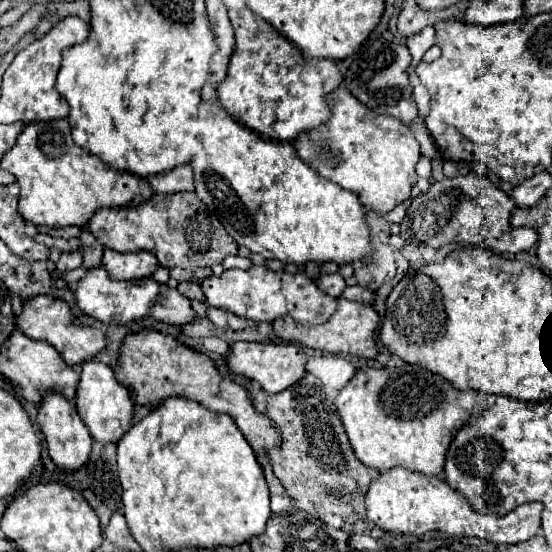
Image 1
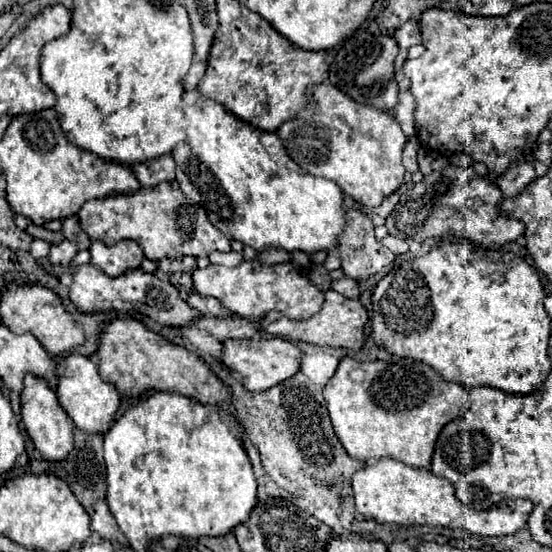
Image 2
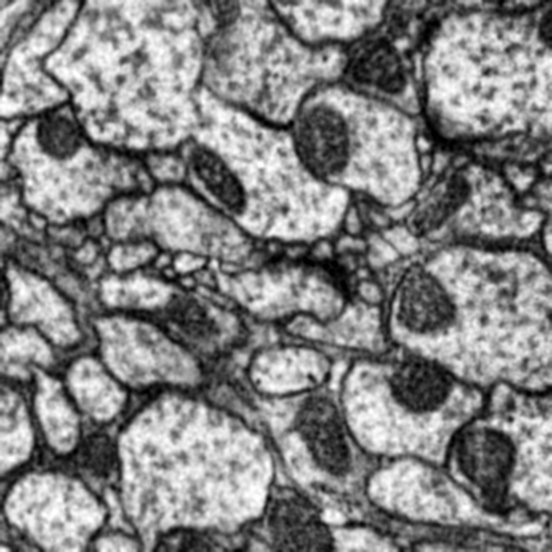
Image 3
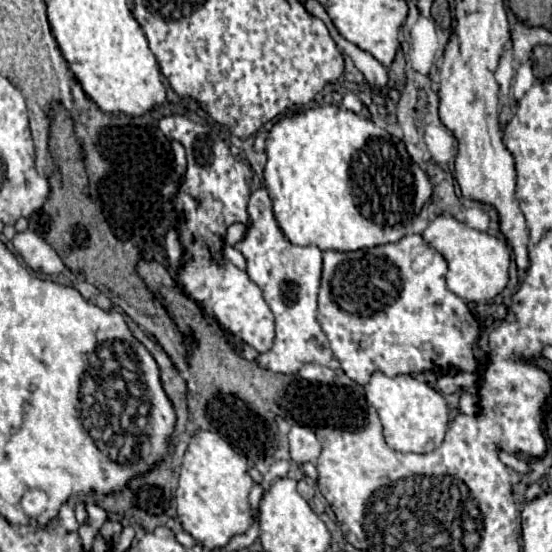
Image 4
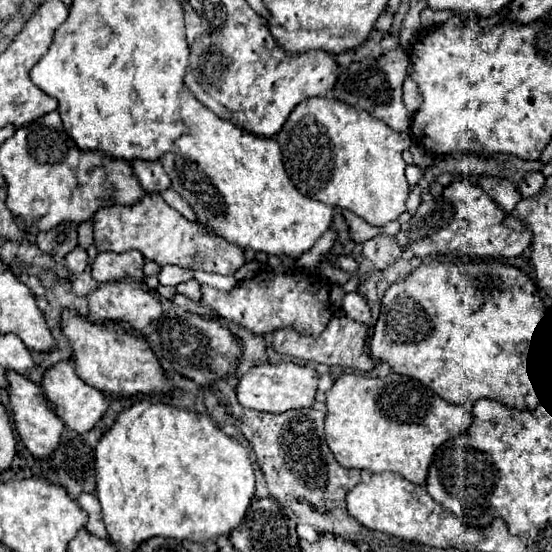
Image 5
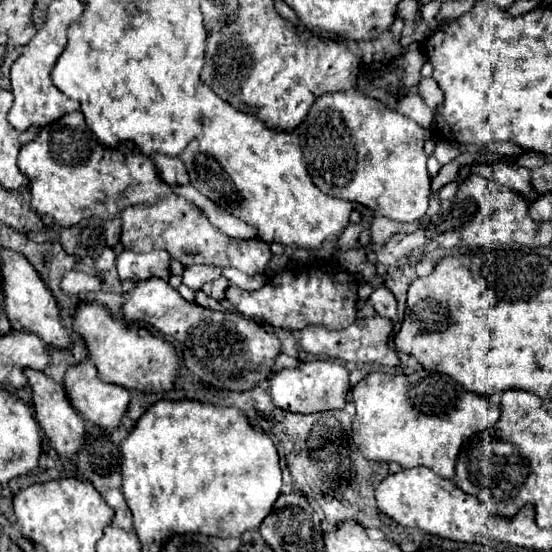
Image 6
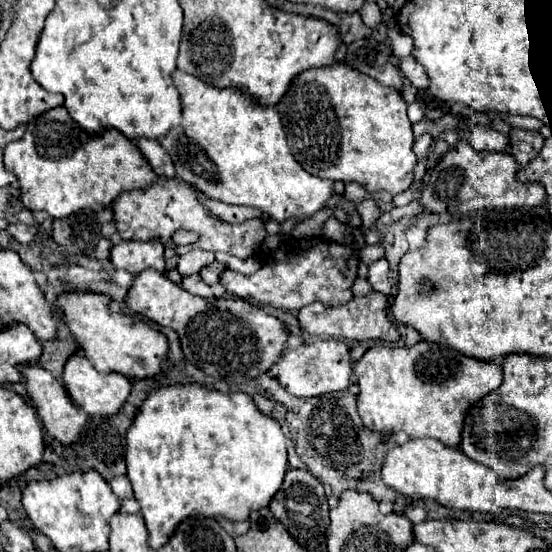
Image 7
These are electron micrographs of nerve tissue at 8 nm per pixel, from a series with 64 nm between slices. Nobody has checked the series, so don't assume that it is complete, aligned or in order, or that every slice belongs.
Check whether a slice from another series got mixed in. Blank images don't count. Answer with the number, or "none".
4

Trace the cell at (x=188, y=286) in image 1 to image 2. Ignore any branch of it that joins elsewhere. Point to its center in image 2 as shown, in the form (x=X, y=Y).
(x=181, y=280)

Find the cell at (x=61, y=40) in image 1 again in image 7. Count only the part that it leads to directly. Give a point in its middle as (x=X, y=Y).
(x=17, y=98)

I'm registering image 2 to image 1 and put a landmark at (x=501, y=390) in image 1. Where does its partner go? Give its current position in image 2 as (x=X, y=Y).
(x=487, y=385)

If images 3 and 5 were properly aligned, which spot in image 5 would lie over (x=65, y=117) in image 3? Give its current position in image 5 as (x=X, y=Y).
(x=52, y=128)

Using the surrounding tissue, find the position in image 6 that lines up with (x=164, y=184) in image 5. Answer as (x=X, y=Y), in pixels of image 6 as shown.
(x=186, y=185)

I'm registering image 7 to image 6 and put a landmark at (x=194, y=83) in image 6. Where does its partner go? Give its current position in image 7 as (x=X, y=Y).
(x=174, y=72)

